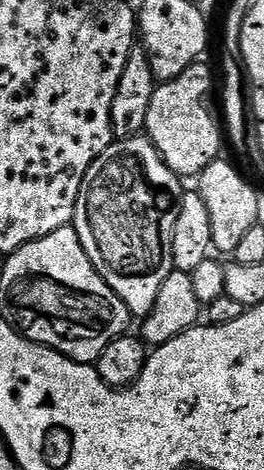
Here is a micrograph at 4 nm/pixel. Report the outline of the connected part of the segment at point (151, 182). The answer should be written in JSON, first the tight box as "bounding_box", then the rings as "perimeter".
{"bounding_box":[85,135,183,317],"perimeter":[[[143,135],[112,142],[87,174],[85,211],[87,207],[87,227],[91,230],[91,239],[89,235],[85,243],[87,255],[132,316],[145,317],[151,312],[161,285],[175,270],[173,233],[183,183]]]}

